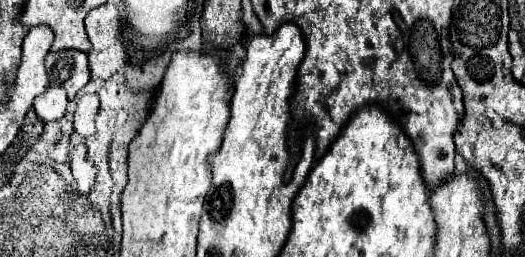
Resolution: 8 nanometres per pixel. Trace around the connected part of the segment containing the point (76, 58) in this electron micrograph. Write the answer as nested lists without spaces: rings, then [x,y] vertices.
[[[77,49],[49,51],[45,65],[51,85],[61,85],[67,91],[69,99],[75,99],[77,91],[87,85],[91,75],[87,55]]]

